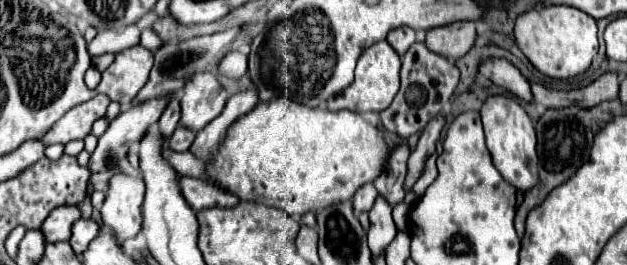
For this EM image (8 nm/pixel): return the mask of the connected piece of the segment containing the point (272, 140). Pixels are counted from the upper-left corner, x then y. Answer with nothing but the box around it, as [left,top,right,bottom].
[206,97,388,217]

